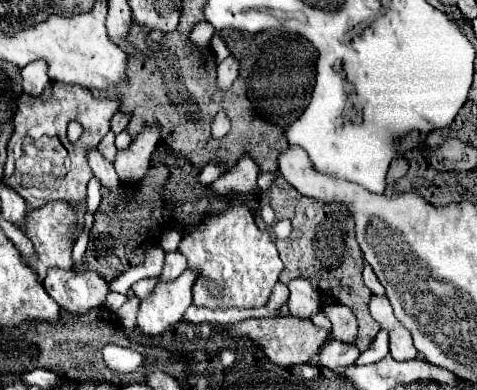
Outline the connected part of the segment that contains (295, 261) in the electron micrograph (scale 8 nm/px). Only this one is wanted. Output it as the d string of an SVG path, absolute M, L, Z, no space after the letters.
M281 175L277 177L277 181L273 183L273 187L267 191L267 193L261 193L261 203L265 205L271 205L275 209L275 215L277 219L291 219L293 223L293 231L287 239L277 239L275 245L277 245L277 251L279 251L279 257L285 265L279 281L281 283L289 283L297 277L303 277L303 279L309 279L311 285L317 289L319 295L325 295L329 297L331 301L335 303L341 303L341 305L347 305L358 322L358 333L355 345L357 349L361 351L367 351L367 347L372 344L375 336L380 330L379 324L371 316L368 303L371 297L370 289L365 285L363 277L361 277L361 271L363 271L363 253L355 241L355 225L349 217L349 213L343 209L343 205L335 205L335 203L321 203L321 201L315 201L311 197L305 197L301 193L297 193L297 189L293 185L289 185Z

